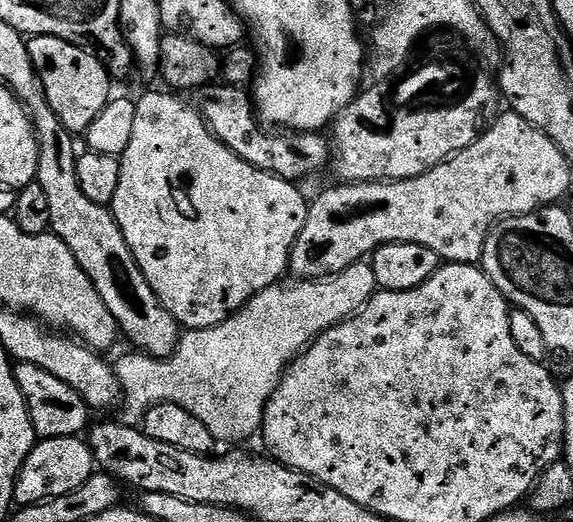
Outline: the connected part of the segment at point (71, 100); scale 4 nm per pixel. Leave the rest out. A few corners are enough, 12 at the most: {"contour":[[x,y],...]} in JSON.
{"contour":[[30,37],[51,112],[84,135],[114,83],[94,54],[62,38]]}

